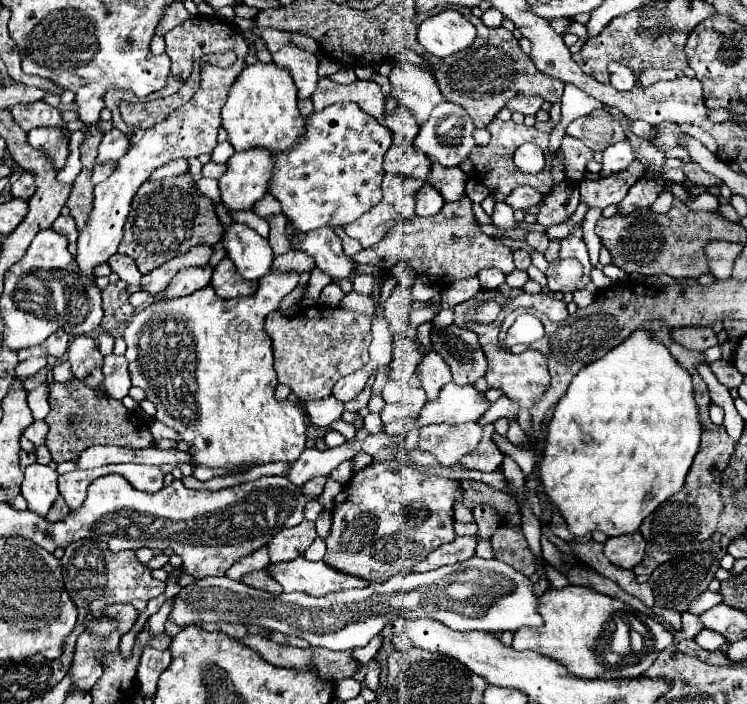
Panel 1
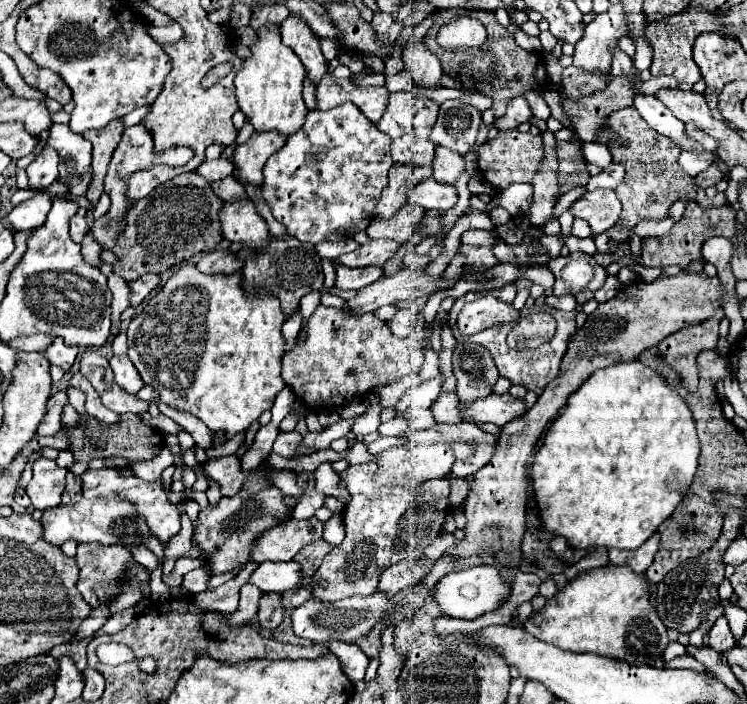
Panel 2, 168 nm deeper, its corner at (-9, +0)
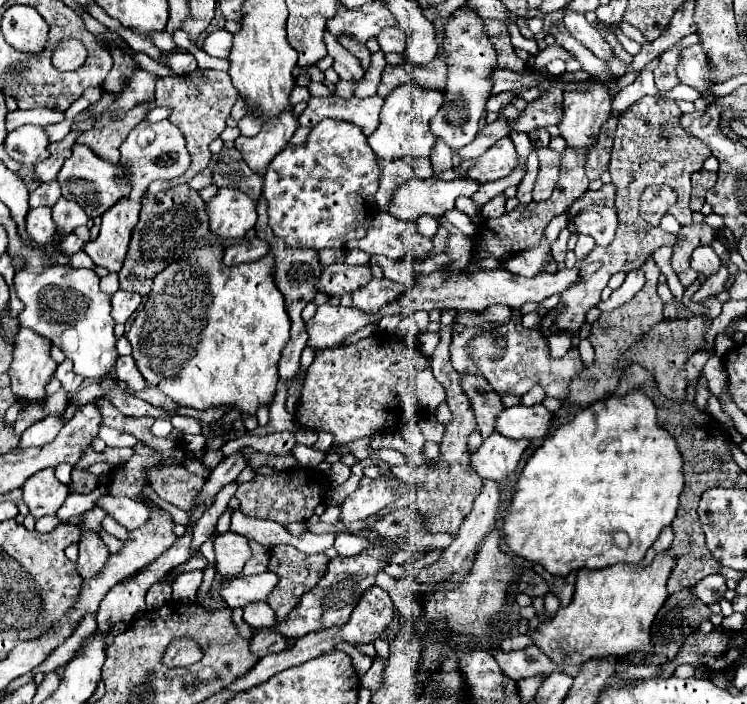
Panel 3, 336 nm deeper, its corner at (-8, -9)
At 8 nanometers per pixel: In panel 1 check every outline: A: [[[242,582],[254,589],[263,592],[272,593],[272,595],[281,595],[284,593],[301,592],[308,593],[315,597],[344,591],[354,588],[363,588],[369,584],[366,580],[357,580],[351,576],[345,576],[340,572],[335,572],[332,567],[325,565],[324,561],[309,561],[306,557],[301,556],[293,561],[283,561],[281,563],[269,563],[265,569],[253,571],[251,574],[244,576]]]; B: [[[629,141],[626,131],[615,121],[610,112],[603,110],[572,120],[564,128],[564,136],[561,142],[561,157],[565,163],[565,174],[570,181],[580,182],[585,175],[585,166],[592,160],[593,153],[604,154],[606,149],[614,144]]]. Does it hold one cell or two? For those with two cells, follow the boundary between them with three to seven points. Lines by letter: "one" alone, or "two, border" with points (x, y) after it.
A: two, border (266, 569), (267, 573), (280, 585), (283, 591)
B: two, border (564, 135), (568, 134), (581, 140), (593, 152)

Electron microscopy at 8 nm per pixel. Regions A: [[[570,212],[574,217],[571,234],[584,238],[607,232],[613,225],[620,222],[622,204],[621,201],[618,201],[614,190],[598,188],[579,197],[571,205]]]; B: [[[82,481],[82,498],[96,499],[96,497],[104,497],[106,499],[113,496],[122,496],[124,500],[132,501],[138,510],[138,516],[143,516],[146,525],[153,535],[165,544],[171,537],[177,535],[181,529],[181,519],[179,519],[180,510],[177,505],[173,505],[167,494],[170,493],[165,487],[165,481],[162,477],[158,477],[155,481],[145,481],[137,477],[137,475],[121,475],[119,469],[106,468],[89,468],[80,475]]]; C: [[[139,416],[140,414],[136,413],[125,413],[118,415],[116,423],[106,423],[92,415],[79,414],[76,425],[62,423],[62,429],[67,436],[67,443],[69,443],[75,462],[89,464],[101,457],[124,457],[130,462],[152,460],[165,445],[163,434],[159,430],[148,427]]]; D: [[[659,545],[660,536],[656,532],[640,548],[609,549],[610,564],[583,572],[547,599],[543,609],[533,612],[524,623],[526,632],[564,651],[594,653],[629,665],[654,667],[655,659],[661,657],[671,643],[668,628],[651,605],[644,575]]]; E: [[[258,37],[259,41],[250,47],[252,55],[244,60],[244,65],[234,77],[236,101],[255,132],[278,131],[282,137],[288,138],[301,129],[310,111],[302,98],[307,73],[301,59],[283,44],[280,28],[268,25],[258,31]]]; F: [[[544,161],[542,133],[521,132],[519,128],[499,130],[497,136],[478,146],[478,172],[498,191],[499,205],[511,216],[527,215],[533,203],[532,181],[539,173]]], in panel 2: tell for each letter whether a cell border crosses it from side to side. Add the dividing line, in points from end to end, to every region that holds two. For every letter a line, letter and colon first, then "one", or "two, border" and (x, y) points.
A: two, border (574, 218), (582, 218), (590, 226), (593, 234)
B: one
C: one
D: two, border (610, 564), (630, 567), (635, 572), (643, 574)
E: one
F: two, border (531, 184), (515, 182), (498, 192)

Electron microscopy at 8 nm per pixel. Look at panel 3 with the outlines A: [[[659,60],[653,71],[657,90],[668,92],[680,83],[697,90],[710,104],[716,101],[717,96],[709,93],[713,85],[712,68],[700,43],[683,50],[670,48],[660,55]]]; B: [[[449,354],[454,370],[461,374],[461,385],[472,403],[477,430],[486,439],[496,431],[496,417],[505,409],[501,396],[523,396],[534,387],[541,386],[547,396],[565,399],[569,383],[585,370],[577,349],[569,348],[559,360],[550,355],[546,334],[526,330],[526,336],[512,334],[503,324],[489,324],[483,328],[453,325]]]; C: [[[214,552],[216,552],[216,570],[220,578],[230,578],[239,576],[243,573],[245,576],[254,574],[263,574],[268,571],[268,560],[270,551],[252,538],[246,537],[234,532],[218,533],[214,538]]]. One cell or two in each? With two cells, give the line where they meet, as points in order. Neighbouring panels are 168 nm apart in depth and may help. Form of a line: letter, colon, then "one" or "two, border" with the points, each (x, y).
A: two, border (680, 50), (675, 66), (675, 74), (679, 82)
B: two, border (461, 375), (463, 373), (481, 375), (501, 395)
C: two, border (248, 539), (247, 543), (252, 553), (243, 564), (242, 572)

